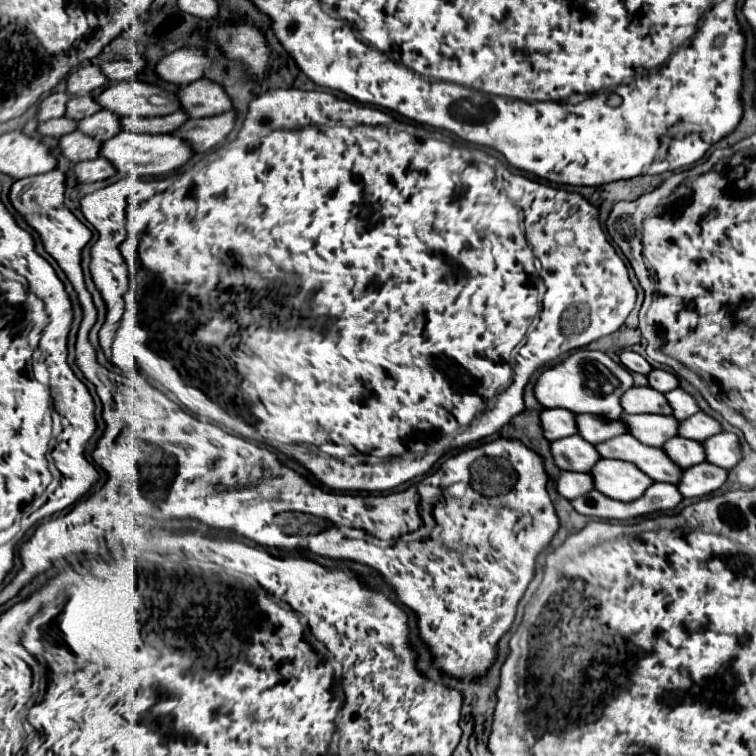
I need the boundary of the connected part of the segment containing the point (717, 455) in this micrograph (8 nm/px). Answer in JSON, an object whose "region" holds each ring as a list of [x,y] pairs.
{"region":[[[720,432],[704,440],[704,448],[706,448],[706,460],[722,468],[734,468],[742,460],[740,440],[732,432]]]}

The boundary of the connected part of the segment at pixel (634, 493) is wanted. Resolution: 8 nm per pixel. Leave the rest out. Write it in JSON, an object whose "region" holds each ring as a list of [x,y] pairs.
{"region":[[[600,460],[592,472],[594,488],[612,500],[632,502],[638,500],[654,480],[644,474],[636,464],[624,460]]]}

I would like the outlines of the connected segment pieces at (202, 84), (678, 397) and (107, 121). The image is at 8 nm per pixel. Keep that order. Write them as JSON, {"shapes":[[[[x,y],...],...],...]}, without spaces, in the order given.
{"shapes":[[[[200,78],[188,84],[178,94],[180,94],[182,108],[188,110],[190,118],[204,118],[204,116],[214,116],[232,110],[232,100],[224,90],[224,86],[208,78]]],[[[676,388],[676,390],[668,392],[666,398],[668,398],[670,406],[674,408],[674,416],[676,416],[678,420],[686,420],[686,418],[690,418],[692,414],[700,412],[696,398],[694,398],[692,394],[688,394],[686,390],[682,390],[682,388]]],[[[100,110],[94,116],[80,120],[78,128],[84,130],[84,134],[94,136],[100,142],[106,142],[122,132],[122,118],[110,110]]]]}

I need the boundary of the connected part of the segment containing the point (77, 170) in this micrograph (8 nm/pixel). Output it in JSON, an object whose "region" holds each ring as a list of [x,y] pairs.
{"region":[[[98,156],[96,160],[86,160],[80,164],[74,164],[74,174],[78,176],[80,182],[96,182],[96,180],[106,180],[116,174],[116,166],[106,160],[104,156]]]}

